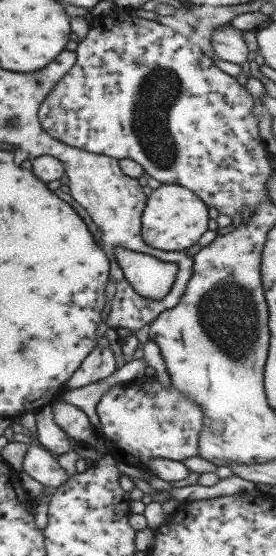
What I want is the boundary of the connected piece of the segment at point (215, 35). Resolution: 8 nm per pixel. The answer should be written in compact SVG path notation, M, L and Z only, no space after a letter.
M231 23L216 27L212 32L210 46L216 51L219 59L240 65L251 59L246 47L242 30L234 28Z

